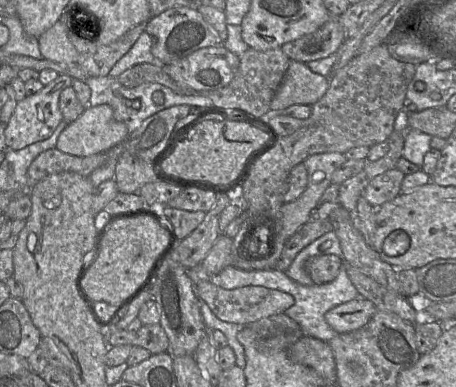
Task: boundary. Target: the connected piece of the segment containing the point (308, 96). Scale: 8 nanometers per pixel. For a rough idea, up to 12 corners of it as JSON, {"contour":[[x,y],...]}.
{"contour":[[291,60],[271,110],[312,106],[330,78]]}

